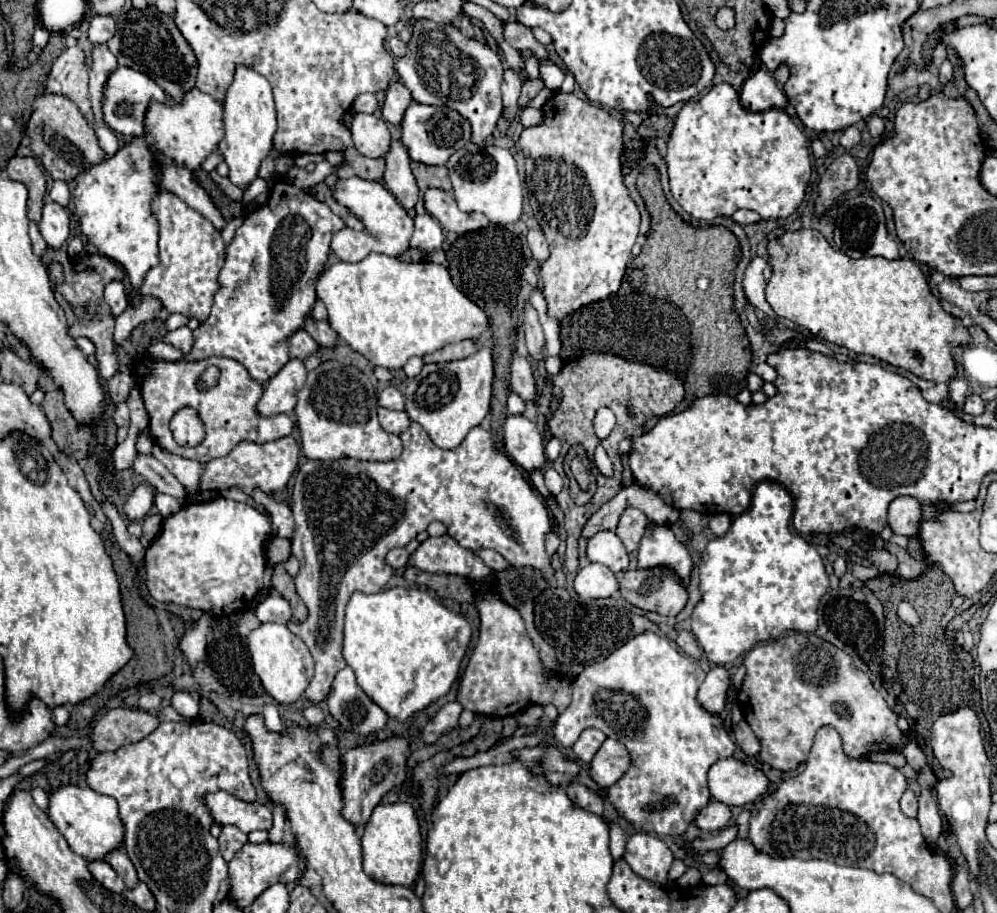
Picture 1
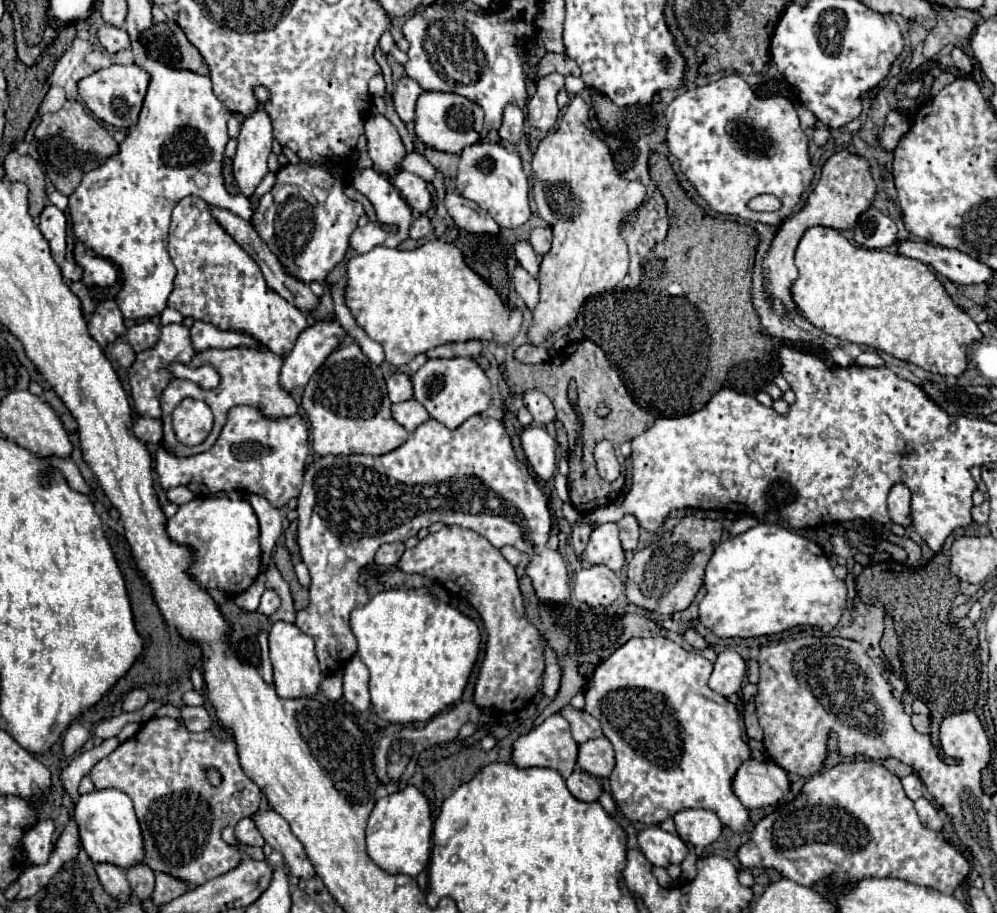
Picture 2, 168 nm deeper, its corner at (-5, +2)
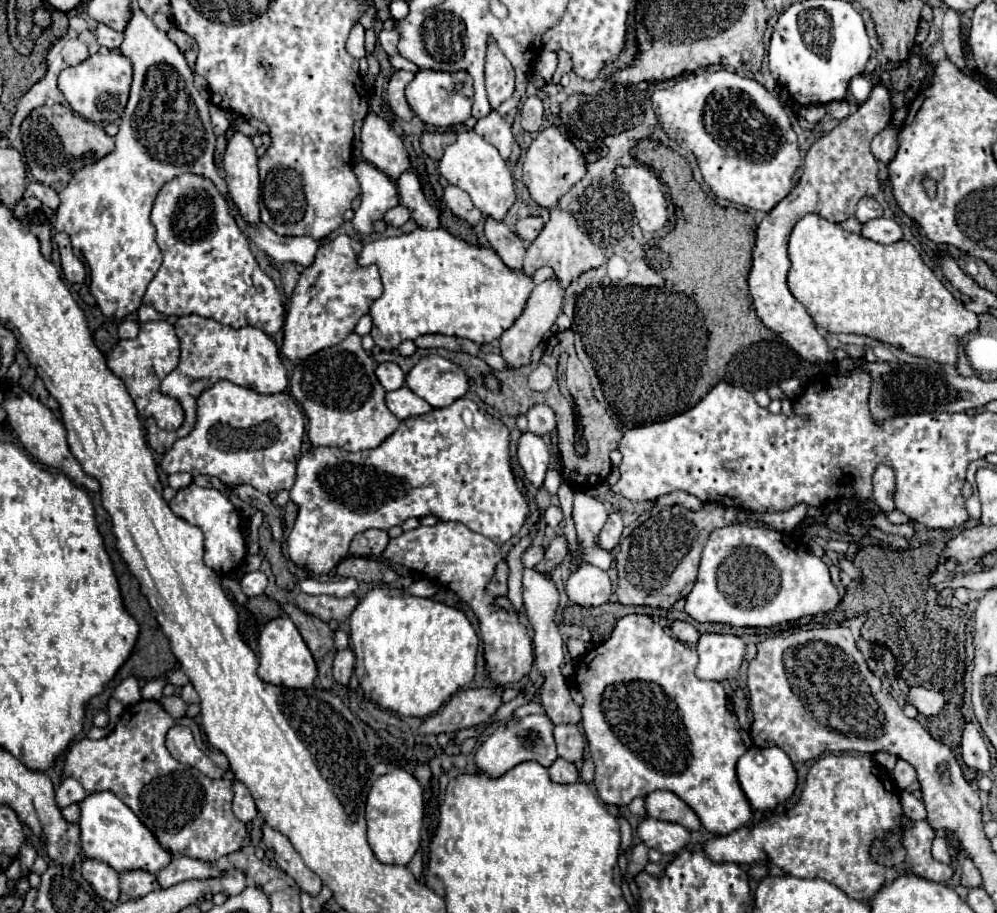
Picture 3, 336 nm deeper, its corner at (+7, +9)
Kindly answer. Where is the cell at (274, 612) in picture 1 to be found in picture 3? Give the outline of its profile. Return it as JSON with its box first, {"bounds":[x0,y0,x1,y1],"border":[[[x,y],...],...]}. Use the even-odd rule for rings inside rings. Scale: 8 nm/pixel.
{"bounds":[241,571,267,597],"border":[[[263,571],[245,573],[243,579],[241,579],[241,591],[243,591],[247,597],[263,595],[265,587],[267,587],[267,575],[265,575]]]}

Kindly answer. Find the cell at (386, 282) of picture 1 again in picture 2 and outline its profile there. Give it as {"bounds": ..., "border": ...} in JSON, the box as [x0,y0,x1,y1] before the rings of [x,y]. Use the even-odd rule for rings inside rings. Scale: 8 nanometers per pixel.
{"bounds":[345,240,521,366],"border":[[[431,240],[417,250],[377,246],[367,254],[359,254],[347,260],[345,304],[349,306],[357,324],[369,334],[369,338],[383,346],[385,360],[393,366],[405,366],[417,354],[449,342],[493,340],[505,344],[513,340],[521,328],[521,312],[511,310],[501,302],[497,292],[463,262],[459,248],[439,240]]]}

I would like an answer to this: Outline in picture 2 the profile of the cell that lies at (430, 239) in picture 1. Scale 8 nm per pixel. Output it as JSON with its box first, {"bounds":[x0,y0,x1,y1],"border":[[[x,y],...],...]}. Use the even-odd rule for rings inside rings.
{"bounds":[409,216,433,240],"border":[[[419,216],[419,218],[411,224],[411,232],[409,232],[409,236],[411,236],[413,240],[429,238],[431,234],[433,234],[433,224],[431,224],[431,220],[429,220],[427,216]]]}

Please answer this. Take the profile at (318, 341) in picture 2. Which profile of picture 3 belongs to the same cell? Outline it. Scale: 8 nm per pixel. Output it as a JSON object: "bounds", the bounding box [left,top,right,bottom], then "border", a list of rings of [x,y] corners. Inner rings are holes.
{"bounds":[283,235,383,361],"border":[[[337,235],[333,241],[319,245],[311,267],[305,267],[299,275],[297,287],[291,295],[289,311],[285,317],[285,341],[283,355],[291,361],[305,359],[319,349],[341,343],[353,333],[357,321],[369,313],[369,307],[383,293],[379,271],[375,265],[359,265],[357,257],[363,243],[349,235]]]}

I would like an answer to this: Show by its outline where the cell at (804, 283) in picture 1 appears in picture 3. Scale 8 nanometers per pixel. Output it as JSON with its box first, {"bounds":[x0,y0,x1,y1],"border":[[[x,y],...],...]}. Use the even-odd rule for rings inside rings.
{"bounds":[787,215,979,365],"border":[[[805,215],[793,227],[789,239],[789,257],[791,269],[787,281],[791,293],[807,307],[817,327],[829,333],[869,335],[877,341],[899,347],[905,353],[933,359],[941,365],[953,365],[957,363],[959,341],[979,325],[977,315],[965,309],[965,305],[945,289],[935,273],[923,263],[917,249],[905,239],[899,243],[881,245],[865,239],[863,235],[849,233],[839,223],[829,223],[819,215]]]}

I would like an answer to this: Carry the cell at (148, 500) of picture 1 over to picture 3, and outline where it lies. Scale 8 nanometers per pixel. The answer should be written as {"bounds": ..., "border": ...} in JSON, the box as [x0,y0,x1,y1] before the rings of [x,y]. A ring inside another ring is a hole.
{"bounds":[161,379,305,493],"border":[[[223,379],[223,381],[215,383],[213,387],[205,389],[197,397],[195,427],[187,437],[177,439],[173,443],[173,447],[163,455],[161,469],[167,475],[179,473],[179,471],[191,473],[193,477],[213,475],[213,477],[219,477],[227,485],[247,483],[261,493],[277,493],[277,491],[293,487],[293,475],[295,475],[297,457],[301,453],[303,433],[305,433],[305,419],[291,395],[287,395],[287,393],[259,395],[247,387],[239,387],[239,385]]]}

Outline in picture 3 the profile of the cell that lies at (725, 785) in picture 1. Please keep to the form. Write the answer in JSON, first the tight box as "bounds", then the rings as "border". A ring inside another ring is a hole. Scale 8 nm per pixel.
{"bounds":[737,747,797,811],"border":[[[751,747],[737,761],[737,777],[753,809],[761,809],[761,811],[771,811],[779,803],[785,803],[795,793],[795,787],[797,787],[797,771],[789,755],[779,747],[769,747],[769,749]]]}

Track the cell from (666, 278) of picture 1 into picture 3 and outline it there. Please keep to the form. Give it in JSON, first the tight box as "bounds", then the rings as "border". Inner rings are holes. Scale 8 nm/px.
{"bounds":[575,139,813,429],"border":[[[655,139],[637,141],[635,157],[659,169],[663,183],[669,187],[671,201],[675,203],[677,223],[673,231],[655,241],[655,247],[659,247],[661,253],[645,253],[647,263],[665,277],[665,287],[661,291],[659,287],[649,287],[647,291],[643,287],[593,287],[585,289],[577,297],[575,307],[577,331],[587,355],[593,361],[603,395],[613,407],[621,425],[631,429],[671,419],[695,407],[719,381],[729,381],[751,393],[779,385],[789,377],[797,377],[807,383],[811,375],[813,381],[813,367],[801,359],[777,333],[761,323],[751,303],[747,275],[751,269],[751,251],[755,247],[757,227],[753,213],[717,205],[693,179],[689,161]]]}

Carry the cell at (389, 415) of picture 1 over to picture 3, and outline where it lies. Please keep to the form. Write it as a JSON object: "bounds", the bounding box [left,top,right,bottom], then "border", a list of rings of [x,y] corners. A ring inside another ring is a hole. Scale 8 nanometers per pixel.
{"bounds":[387,387,433,419],"border":[[[399,387],[395,391],[389,391],[387,393],[387,407],[389,411],[397,417],[397,419],[409,419],[409,417],[415,417],[415,415],[425,415],[429,413],[433,407],[423,401],[421,397],[417,397],[409,387]]]}

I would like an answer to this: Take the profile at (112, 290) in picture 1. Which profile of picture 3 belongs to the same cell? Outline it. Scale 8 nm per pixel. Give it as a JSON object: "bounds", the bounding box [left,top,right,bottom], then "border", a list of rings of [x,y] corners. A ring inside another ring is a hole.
{"bounds":[55,233,85,283],"border":[[[57,233],[55,235],[55,241],[59,245],[59,253],[61,253],[61,269],[63,269],[63,275],[69,283],[83,283],[85,281],[85,265],[81,259],[77,259],[73,255],[73,247],[71,247],[71,241],[69,241],[69,235],[67,233]]]}

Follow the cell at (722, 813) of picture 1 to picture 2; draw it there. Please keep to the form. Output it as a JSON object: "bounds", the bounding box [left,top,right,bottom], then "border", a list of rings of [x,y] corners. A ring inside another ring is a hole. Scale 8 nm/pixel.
{"bounds":[675,810,723,858],"border":[[[683,810],[675,814],[675,824],[679,830],[679,836],[691,844],[695,844],[695,851],[698,858],[704,852],[705,846],[715,842],[721,836],[723,824],[719,816],[711,810]]]}

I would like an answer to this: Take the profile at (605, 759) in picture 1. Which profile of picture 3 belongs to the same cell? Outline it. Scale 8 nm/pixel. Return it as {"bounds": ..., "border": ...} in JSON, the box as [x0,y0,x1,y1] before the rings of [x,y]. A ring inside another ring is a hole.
{"bounds":[553,725,585,763],"border":[[[555,725],[553,737],[557,743],[557,753],[565,761],[579,763],[583,761],[583,749],[585,749],[585,737],[575,725]]]}

